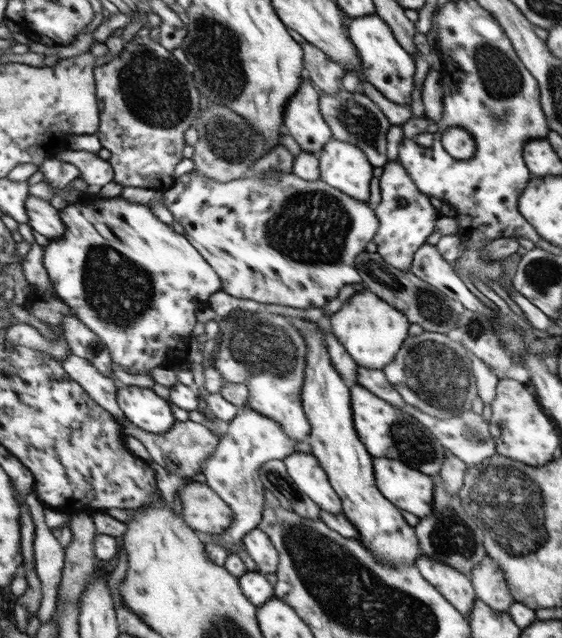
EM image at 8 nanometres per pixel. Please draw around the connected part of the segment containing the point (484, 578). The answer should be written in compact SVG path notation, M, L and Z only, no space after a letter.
M483 557L473 570L469 571L469 579L476 589L477 598L484 601L489 608L497 612L508 612L515 598L509 592L503 572L495 560Z

